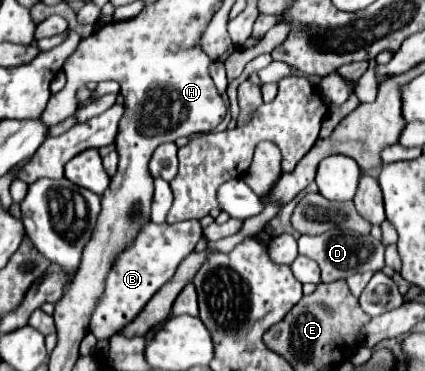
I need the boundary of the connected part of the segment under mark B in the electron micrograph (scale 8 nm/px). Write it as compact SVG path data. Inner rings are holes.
M195 219L179 221L173 225L147 223L141 229L135 243L117 257L105 281L105 293L99 305L95 307L95 313L91 315L89 331L97 339L109 339L117 335L127 323L131 323L137 317L137 313L147 305L147 301L173 277L179 263L195 249L201 235L203 235L201 225Z

